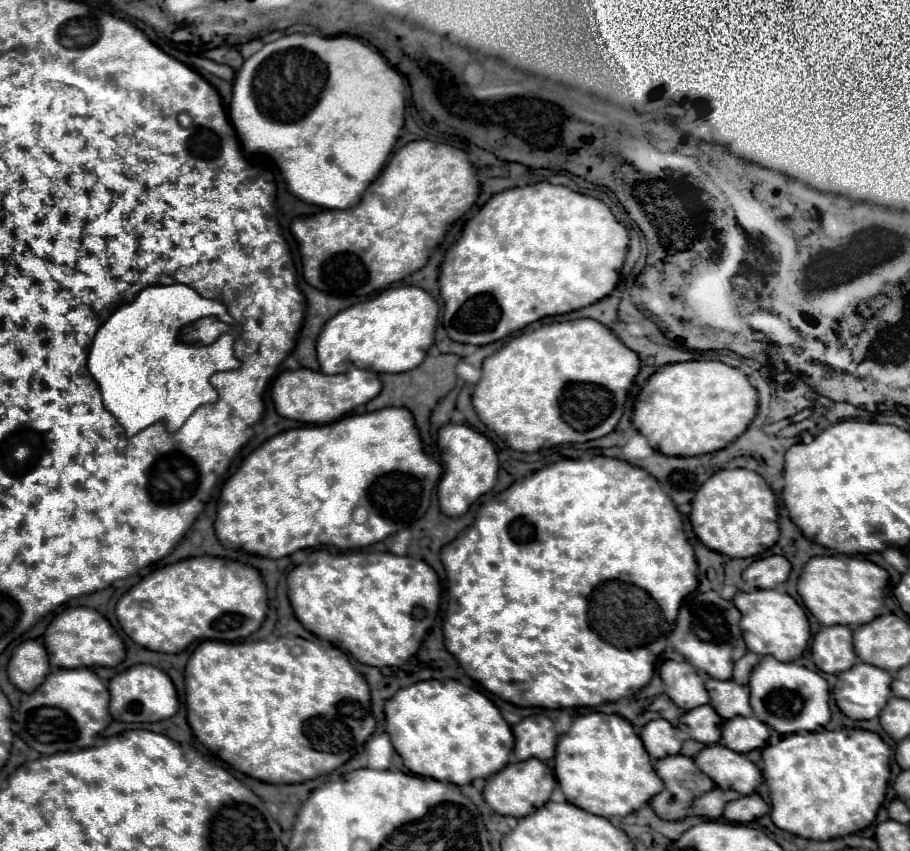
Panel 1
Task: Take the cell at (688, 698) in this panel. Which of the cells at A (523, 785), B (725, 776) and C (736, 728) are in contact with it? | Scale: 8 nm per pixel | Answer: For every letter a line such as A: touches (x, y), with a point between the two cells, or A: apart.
A: apart
B: apart
C: apart

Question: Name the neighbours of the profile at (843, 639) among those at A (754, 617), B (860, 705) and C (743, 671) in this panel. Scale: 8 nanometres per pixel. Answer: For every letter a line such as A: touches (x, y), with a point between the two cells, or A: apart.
A: touches (809, 642)
B: touches (847, 668)
C: apart

